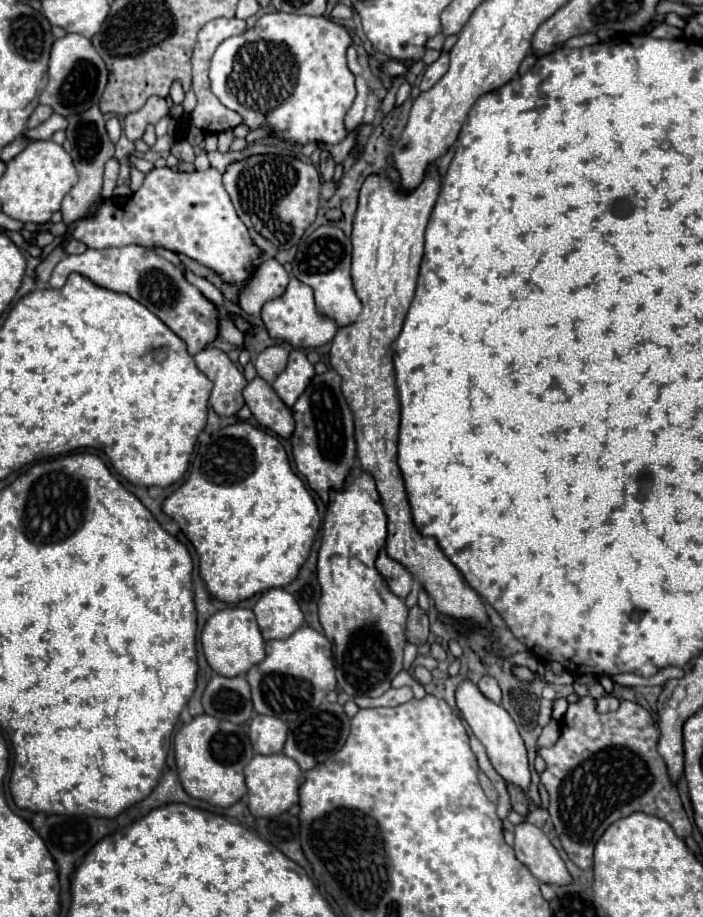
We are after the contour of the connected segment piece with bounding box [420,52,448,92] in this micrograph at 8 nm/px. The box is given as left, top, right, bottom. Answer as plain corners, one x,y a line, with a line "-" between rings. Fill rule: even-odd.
442,52
440,58
436,62
432,62
430,66
426,66
426,72
424,72
424,78
420,82
420,90
426,92
430,90
448,70
448,52

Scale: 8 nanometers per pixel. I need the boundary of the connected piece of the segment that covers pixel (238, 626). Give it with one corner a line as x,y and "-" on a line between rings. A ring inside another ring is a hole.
226,608
216,612
208,618
202,634
202,650
210,664
210,668
222,676
240,676
250,670
250,666
258,664
266,652
264,652
264,638
258,630
254,612
248,608

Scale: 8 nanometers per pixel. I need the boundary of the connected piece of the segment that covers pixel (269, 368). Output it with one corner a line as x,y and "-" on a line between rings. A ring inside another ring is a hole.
270,346
258,354
256,372
260,378
272,384
274,378
286,368
286,362
288,362
288,350
282,346

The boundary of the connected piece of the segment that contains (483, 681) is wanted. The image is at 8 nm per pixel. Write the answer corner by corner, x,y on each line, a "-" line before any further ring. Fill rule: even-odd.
482,676
482,678
478,680
478,688
480,688
480,692
482,692
482,694
484,694
488,700
492,700
492,702
500,704
502,692
500,692
498,682
496,682
492,676

